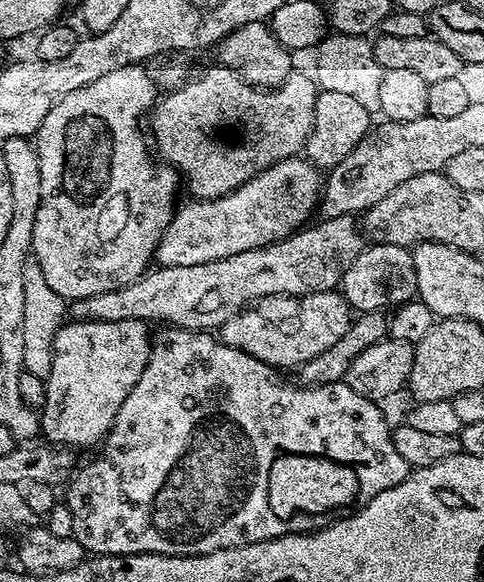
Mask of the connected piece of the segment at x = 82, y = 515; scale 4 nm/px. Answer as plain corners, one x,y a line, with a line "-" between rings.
174,327
160,330
159,334
156,332
151,338
145,371
141,371
141,379
133,383
133,391
125,395
125,403
121,403
121,411
117,411
113,427
101,442
100,453
72,476
65,489
65,504
69,507
69,515
73,515
73,537
88,554
128,557
138,553
156,553
196,557
222,549
236,549
249,543
261,543
287,533
314,533
324,525
353,515
365,507
369,499
377,499
381,491
397,487
397,483
409,475
405,459
401,459
397,447
393,447
392,426
387,425
386,415
379,410
382,408
365,395
357,395
357,391
353,391
346,380
335,381
331,385
290,385
279,378
282,377
280,370
274,365
261,363
261,359
249,355
244,349
224,345
210,332

